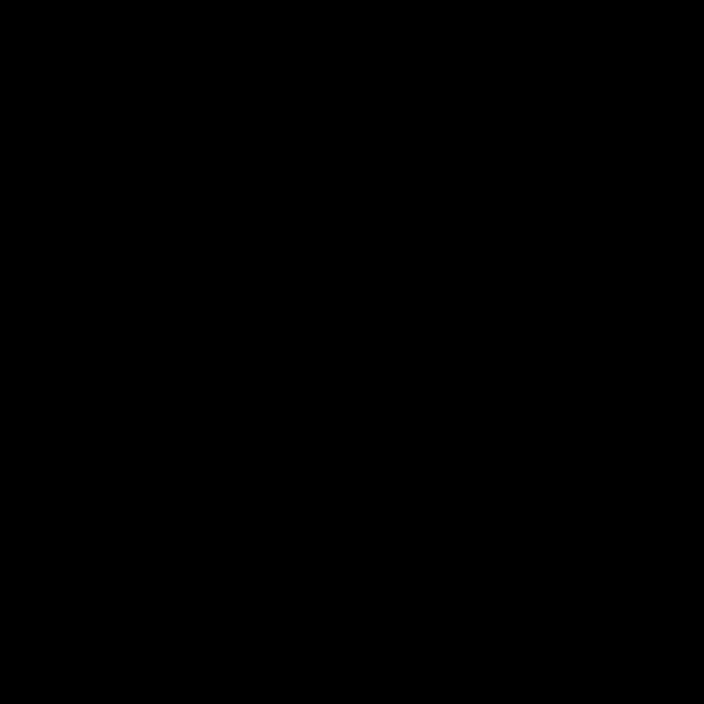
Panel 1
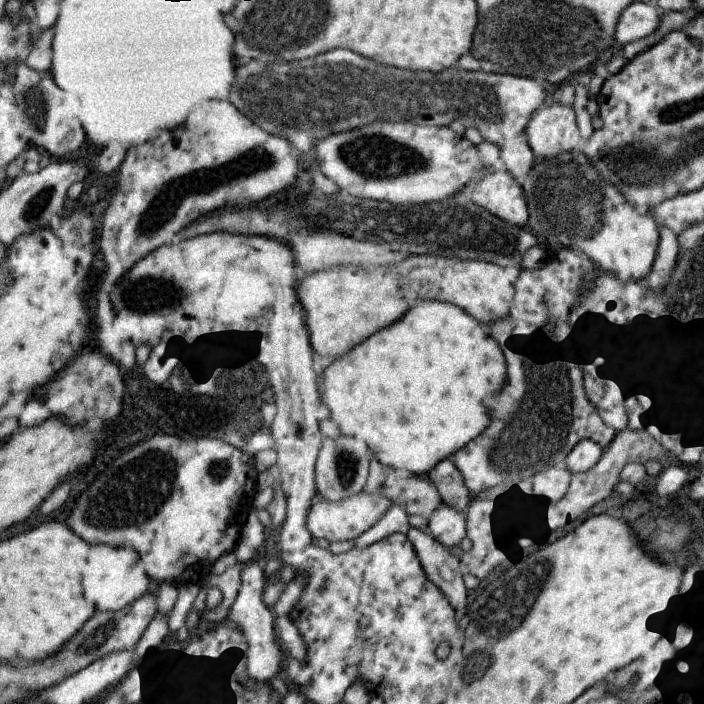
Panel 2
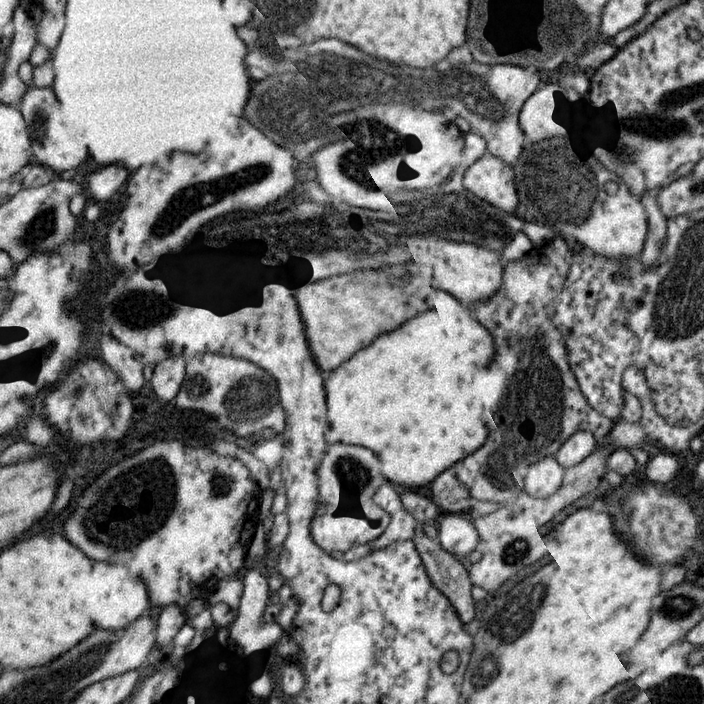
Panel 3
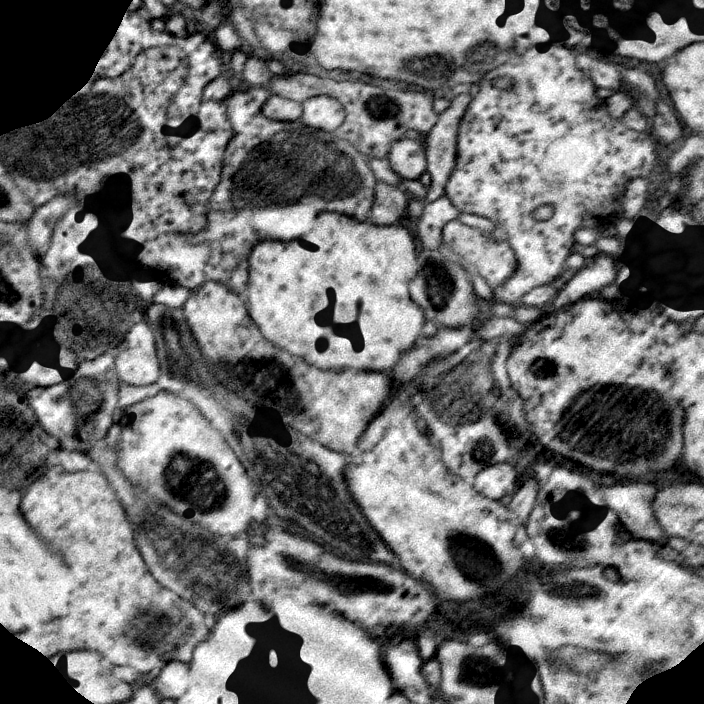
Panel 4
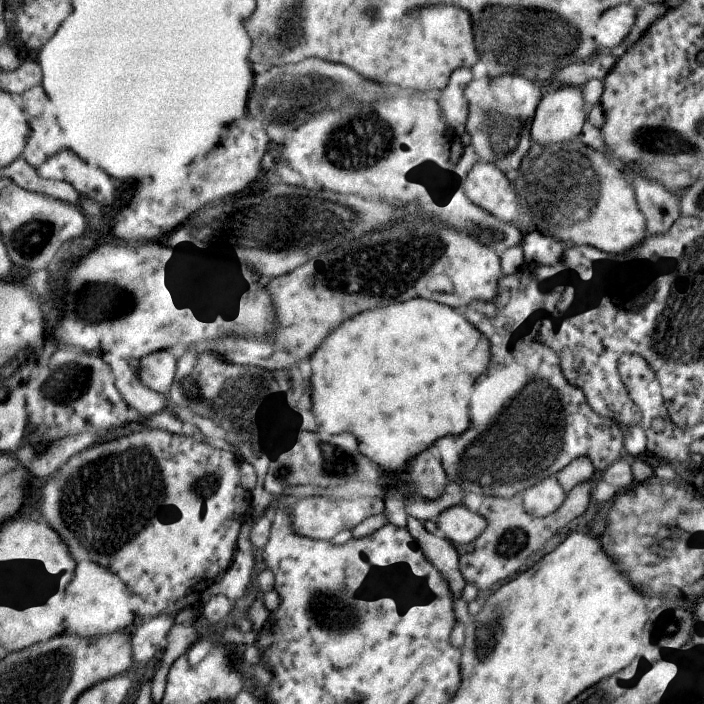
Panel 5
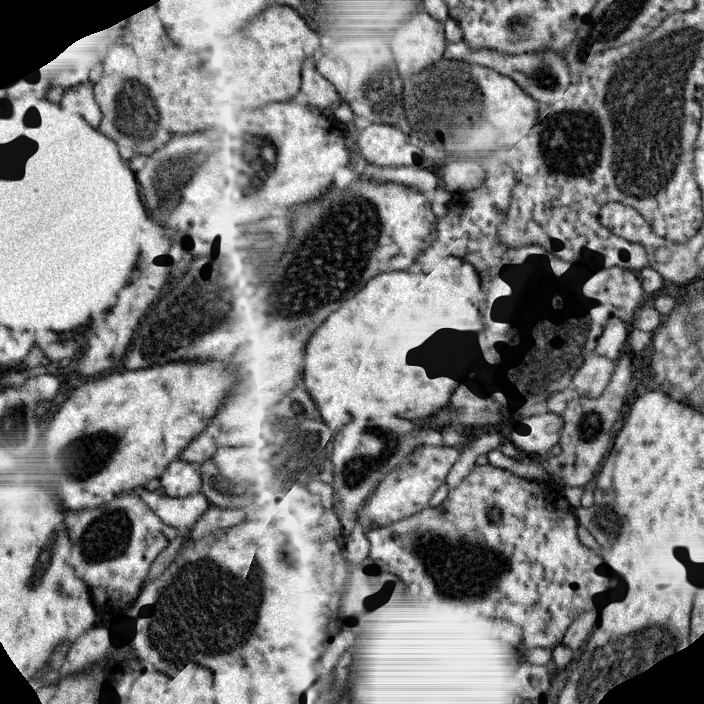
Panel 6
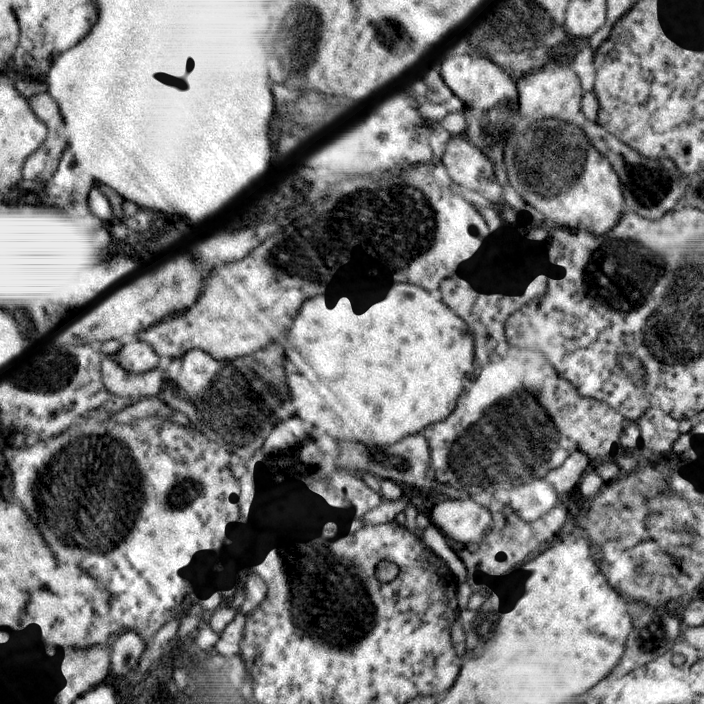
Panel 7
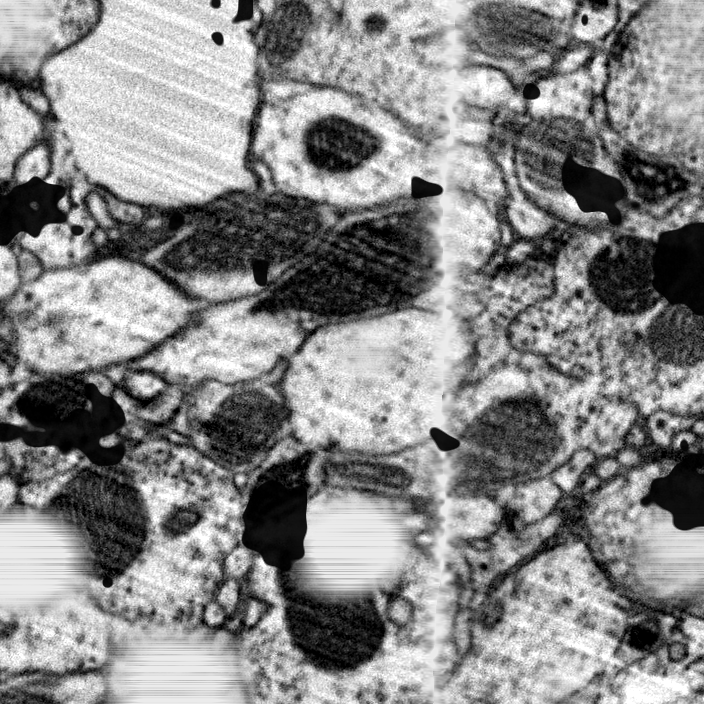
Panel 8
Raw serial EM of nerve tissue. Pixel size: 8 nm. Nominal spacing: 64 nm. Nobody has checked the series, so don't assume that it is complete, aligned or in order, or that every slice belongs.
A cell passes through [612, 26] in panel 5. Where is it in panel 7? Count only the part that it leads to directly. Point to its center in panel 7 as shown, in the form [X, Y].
[588, 14]

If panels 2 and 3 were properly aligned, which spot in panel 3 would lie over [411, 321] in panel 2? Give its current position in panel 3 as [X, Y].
[418, 333]

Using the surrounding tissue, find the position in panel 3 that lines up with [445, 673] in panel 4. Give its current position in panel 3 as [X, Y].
[61, 212]

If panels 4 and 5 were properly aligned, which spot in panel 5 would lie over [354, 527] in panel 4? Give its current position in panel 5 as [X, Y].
[223, 234]

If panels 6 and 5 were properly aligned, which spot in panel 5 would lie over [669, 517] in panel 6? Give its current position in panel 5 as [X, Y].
[541, 660]

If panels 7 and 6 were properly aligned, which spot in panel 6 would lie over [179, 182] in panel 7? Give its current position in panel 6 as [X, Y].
[93, 291]

